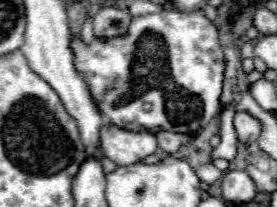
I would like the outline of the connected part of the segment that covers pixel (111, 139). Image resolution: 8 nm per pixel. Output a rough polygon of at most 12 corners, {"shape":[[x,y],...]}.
{"shape":[[101,129],[103,155],[133,165],[157,153],[153,133]]}

